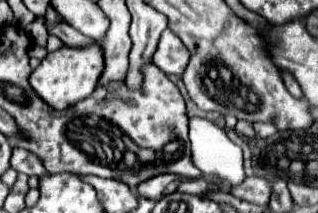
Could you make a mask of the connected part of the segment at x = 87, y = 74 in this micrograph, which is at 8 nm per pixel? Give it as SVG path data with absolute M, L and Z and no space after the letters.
M90 45L82 49L62 47L54 53L48 53L40 61L40 65L30 73L28 81L32 89L38 93L38 97L46 101L46 105L50 105L52 109L68 109L70 105L90 97L90 93L94 91L98 83L102 69L104 69L104 57L102 57L100 45Z

